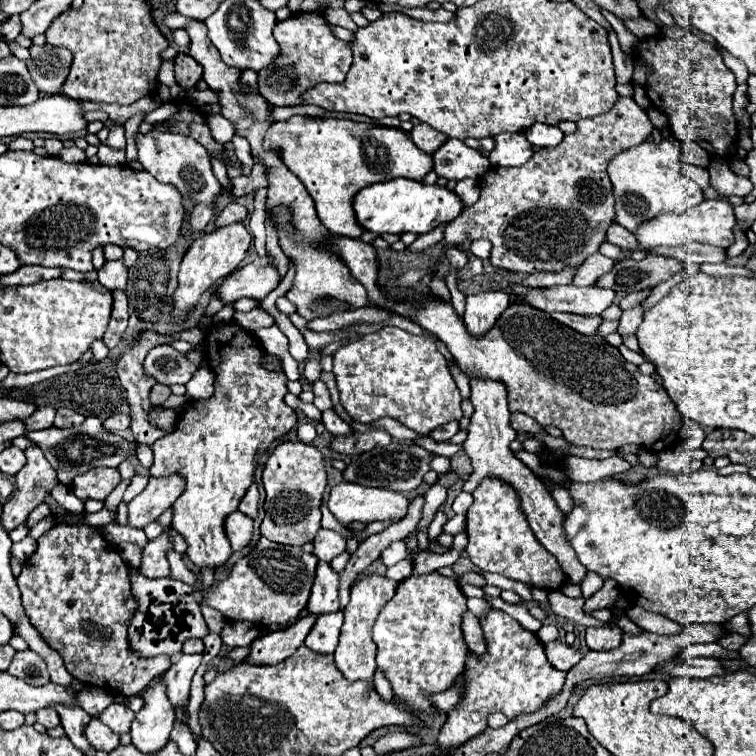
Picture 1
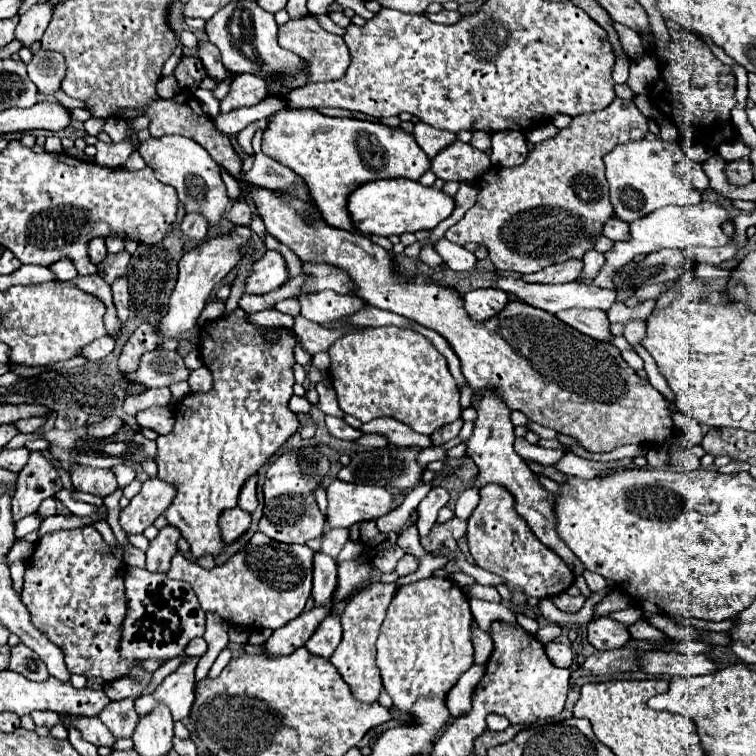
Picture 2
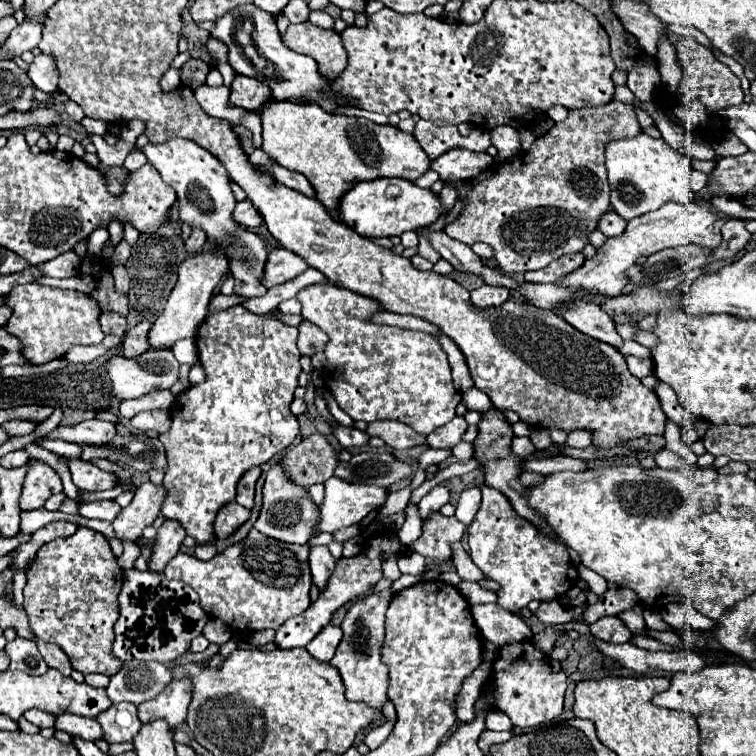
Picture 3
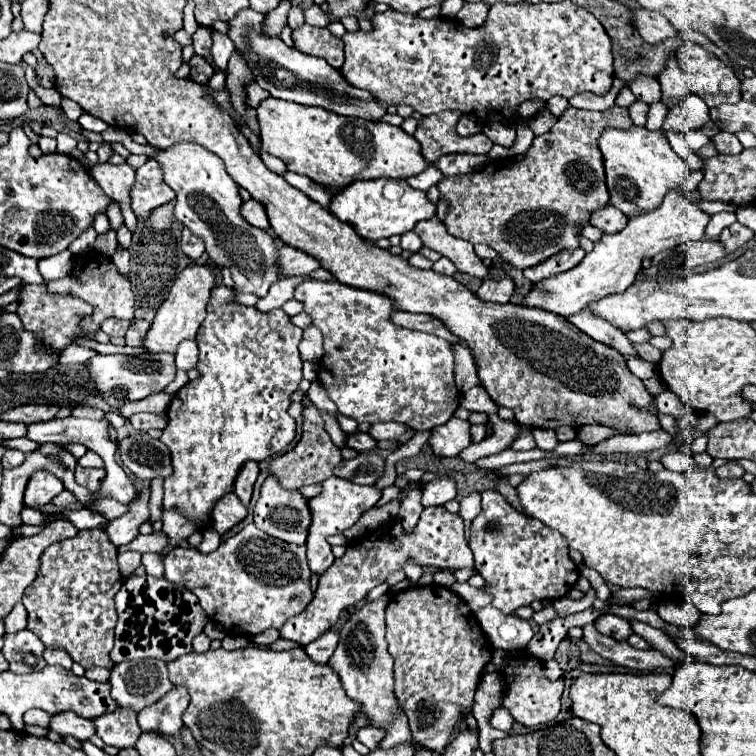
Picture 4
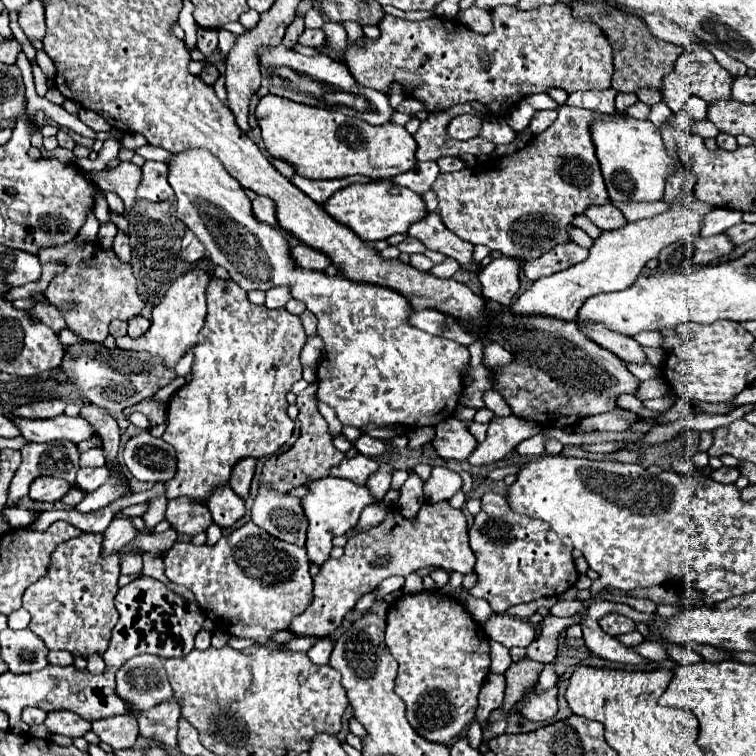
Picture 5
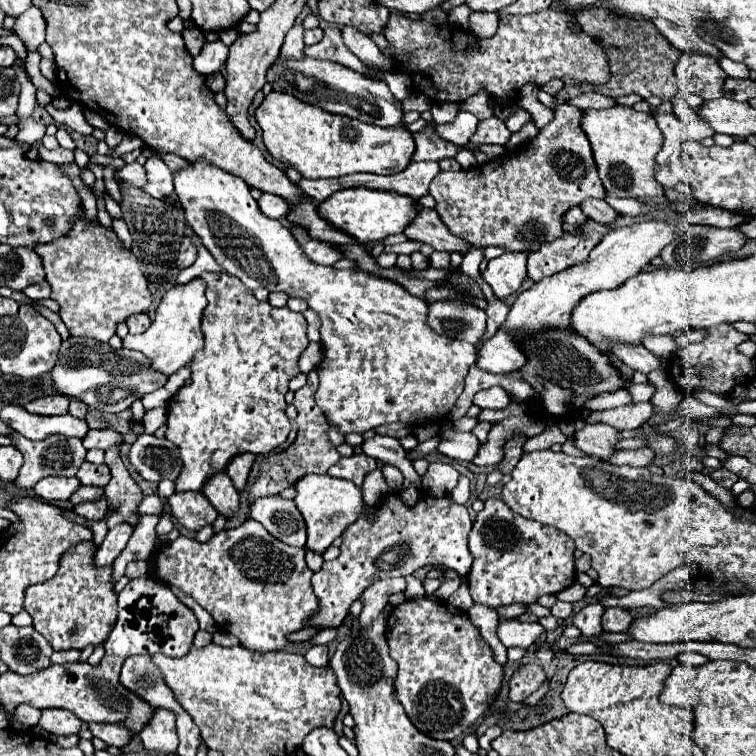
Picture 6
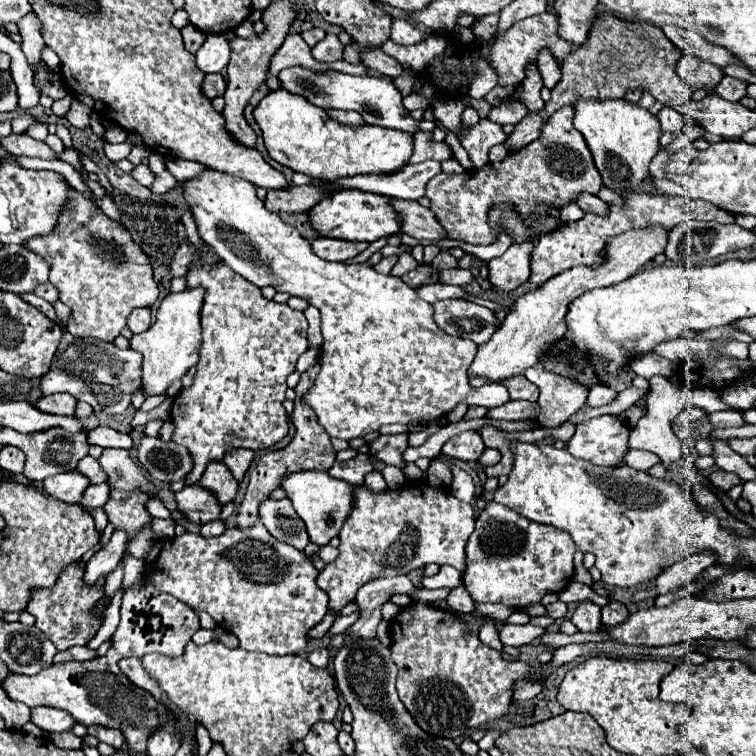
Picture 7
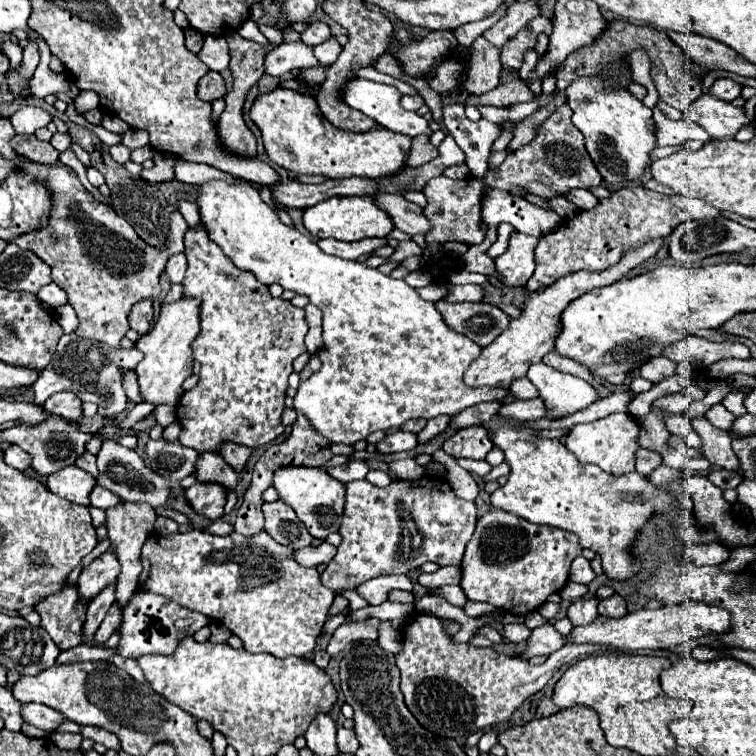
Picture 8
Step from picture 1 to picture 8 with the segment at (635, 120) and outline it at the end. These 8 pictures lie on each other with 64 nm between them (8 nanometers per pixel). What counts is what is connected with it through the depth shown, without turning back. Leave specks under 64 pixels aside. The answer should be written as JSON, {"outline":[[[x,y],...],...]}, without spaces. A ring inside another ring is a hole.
{"outline":[[[568,104],[556,108],[556,112],[536,128],[536,138],[532,142],[508,152],[502,166],[498,170],[488,170],[486,174],[486,186],[512,194],[518,194],[518,186],[522,186],[540,198],[562,196],[570,188],[590,188],[598,186],[600,182],[602,176],[584,148],[582,132],[572,124],[572,110]],[[438,176],[432,178],[426,186],[424,186],[424,194],[428,198],[428,206],[424,208],[426,218],[430,220],[432,228],[426,234],[426,244],[446,244],[450,240],[456,242],[464,242],[464,244],[480,244],[484,240],[484,232],[480,230],[480,198],[482,198],[484,186],[480,182],[476,182],[474,178],[466,178],[462,182],[450,180],[446,176]]]}

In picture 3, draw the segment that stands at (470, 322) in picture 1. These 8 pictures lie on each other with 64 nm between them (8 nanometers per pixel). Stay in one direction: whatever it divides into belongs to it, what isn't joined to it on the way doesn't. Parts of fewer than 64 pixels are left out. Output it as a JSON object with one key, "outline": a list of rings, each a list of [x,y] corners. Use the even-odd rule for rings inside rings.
{"outline":[[[480,286],[476,290],[470,292],[470,298],[472,302],[478,306],[478,308],[488,308],[488,306],[500,306],[508,300],[510,296],[510,290],[508,288],[500,288],[500,286]]]}

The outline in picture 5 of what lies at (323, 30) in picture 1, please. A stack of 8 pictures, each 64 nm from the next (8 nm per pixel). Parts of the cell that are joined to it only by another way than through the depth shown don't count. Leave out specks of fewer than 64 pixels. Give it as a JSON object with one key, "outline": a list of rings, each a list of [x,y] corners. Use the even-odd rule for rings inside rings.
{"outline":[[[306,28],[304,34],[300,36],[300,44],[304,46],[314,46],[314,48],[322,48],[324,46],[324,32],[322,30],[310,30]]]}

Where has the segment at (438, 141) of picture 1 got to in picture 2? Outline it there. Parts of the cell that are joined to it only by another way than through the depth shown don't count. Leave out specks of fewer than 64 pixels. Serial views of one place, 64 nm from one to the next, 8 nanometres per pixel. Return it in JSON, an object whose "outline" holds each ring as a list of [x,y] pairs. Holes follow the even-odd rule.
{"outline":[[[418,122],[412,130],[418,146],[430,156],[434,158],[442,148],[446,148],[448,144],[456,142],[456,134],[454,132],[444,132],[444,130],[438,130],[438,128],[432,128],[430,124],[424,124],[424,122]]]}

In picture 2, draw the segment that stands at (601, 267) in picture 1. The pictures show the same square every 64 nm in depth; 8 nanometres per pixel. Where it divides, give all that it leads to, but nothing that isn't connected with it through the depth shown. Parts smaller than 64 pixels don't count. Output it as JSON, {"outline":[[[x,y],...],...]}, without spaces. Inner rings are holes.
{"outline":[[[588,250],[582,260],[584,260],[584,270],[582,270],[584,278],[594,276],[598,272],[598,268],[604,264],[604,256],[600,252],[596,252],[596,250]]]}

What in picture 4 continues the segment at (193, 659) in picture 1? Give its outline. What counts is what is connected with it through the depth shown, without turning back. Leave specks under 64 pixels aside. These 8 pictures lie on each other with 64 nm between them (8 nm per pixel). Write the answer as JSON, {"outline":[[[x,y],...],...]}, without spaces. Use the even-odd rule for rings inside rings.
{"outline":[[[172,688],[156,704],[138,712],[138,724],[142,732],[160,732],[164,738],[172,738],[182,728],[182,712],[188,706],[186,688]]]}

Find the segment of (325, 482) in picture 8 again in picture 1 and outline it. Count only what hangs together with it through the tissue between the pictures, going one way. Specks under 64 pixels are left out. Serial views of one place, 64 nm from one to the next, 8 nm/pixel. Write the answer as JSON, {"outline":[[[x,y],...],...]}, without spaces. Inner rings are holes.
{"outline":[[[340,482],[330,490],[328,510],[334,518],[348,526],[356,520],[374,522],[388,518],[404,518],[408,508],[408,498],[400,492],[386,488],[366,488],[352,482]],[[318,562],[316,580],[308,600],[308,612],[310,614],[336,612],[340,608],[338,584],[340,584],[340,574],[332,572],[330,562]]]}

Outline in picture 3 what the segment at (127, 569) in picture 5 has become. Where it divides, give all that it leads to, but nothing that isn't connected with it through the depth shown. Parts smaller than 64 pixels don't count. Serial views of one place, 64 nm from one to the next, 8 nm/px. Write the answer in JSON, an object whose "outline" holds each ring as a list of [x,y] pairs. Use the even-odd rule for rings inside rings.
{"outline":[[[126,541],[122,543],[124,551],[120,558],[117,559],[117,562],[124,572],[128,572],[128,570],[134,568],[134,562],[136,562],[136,558],[141,554],[141,551],[135,542]]]}

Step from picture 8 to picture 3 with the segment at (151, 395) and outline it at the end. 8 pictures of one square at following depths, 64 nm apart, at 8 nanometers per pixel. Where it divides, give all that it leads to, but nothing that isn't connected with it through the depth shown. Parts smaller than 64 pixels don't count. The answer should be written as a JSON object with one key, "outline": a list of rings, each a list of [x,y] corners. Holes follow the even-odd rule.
{"outline":[[[216,250],[200,252],[196,256],[188,256],[184,260],[184,264],[180,266],[178,282],[176,282],[174,290],[168,296],[164,312],[152,324],[152,330],[148,334],[150,348],[168,348],[170,350],[176,344],[176,340],[194,338],[196,332],[198,332],[198,326],[206,318],[214,288],[218,286],[218,282],[222,280],[222,276],[226,272],[228,272],[228,260],[222,254],[218,254]]]}

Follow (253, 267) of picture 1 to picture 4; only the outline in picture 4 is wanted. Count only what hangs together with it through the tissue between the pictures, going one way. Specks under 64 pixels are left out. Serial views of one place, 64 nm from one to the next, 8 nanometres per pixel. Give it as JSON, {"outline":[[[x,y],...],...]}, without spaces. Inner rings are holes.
{"outline":[[[280,242],[280,272],[282,276],[308,276],[310,272],[320,268],[320,260]]]}

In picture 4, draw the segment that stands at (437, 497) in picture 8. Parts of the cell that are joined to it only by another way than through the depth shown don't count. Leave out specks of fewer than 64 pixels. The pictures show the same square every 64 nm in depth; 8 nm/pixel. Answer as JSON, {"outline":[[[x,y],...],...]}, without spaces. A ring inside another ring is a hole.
{"outline":[[[428,506],[424,508],[420,522],[410,534],[404,532],[402,522],[396,518],[390,524],[384,524],[384,528],[378,528],[376,532],[350,544],[346,548],[346,554],[334,560],[334,564],[320,574],[314,600],[308,604],[304,612],[292,616],[292,620],[284,624],[284,628],[280,630],[282,638],[294,640],[302,646],[320,638],[324,632],[336,626],[342,610],[364,600],[374,586],[382,584],[392,572],[404,570],[408,562],[414,562],[418,566],[432,566],[440,570],[474,568],[474,556],[466,542],[464,520],[460,518],[460,514],[448,512],[444,506]]]}

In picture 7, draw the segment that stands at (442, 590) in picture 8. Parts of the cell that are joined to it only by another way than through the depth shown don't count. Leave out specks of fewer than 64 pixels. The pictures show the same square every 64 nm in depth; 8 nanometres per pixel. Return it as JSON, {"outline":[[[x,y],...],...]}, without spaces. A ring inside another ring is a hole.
{"outline":[[[452,588],[446,600],[452,610],[458,610],[458,612],[472,612],[474,610],[474,600],[468,596],[466,588]]]}

